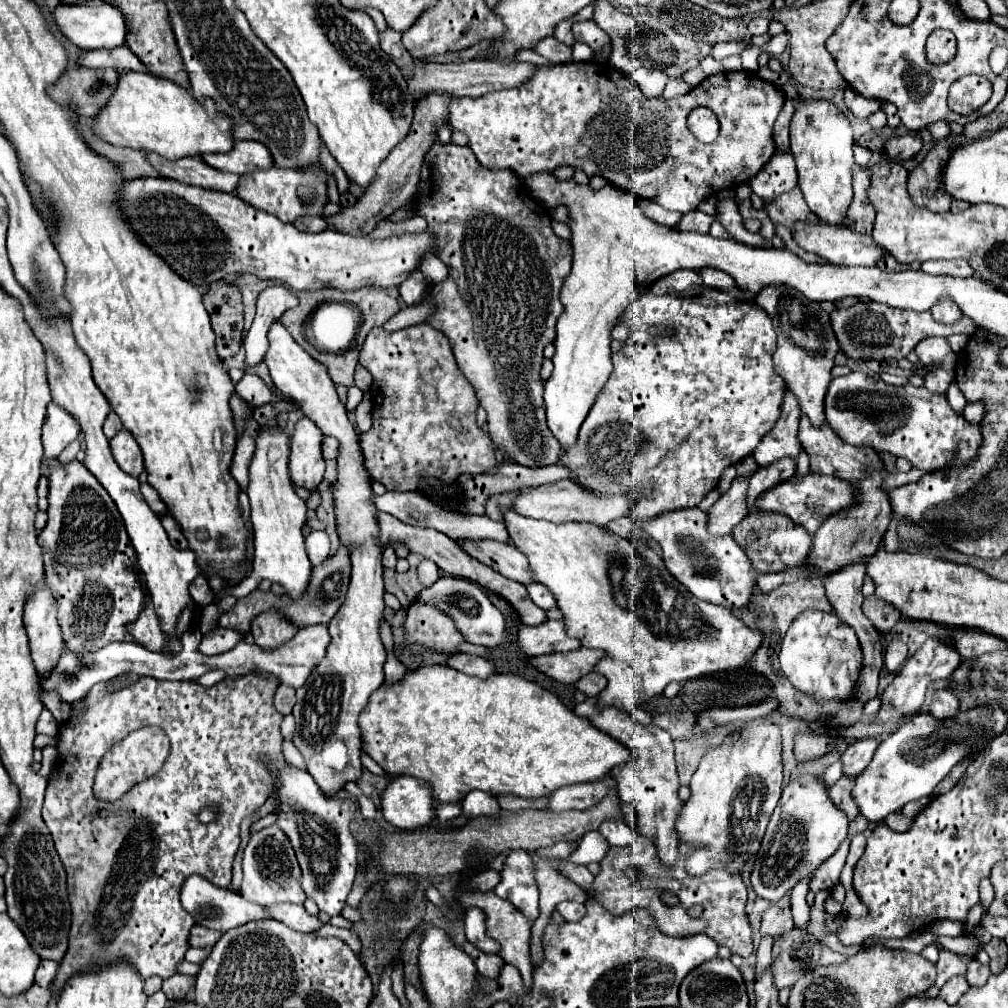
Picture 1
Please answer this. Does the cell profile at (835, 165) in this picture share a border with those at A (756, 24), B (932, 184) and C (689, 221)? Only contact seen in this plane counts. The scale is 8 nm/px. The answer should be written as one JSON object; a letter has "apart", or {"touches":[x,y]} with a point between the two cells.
{"A":"apart","B":"apart","C":"apart"}

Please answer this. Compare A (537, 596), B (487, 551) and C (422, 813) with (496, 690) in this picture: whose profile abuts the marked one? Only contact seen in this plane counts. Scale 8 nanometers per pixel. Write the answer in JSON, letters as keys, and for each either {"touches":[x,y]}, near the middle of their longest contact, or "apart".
{"A":"apart","B":"apart","C":{"touches":[419,778]}}

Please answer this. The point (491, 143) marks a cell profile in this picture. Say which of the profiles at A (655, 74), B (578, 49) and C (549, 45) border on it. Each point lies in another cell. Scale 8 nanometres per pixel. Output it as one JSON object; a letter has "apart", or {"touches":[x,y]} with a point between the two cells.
{"A":{"touches":[641,90]},"B":{"touches":[582,62]},"C":{"touches":[562,63]}}

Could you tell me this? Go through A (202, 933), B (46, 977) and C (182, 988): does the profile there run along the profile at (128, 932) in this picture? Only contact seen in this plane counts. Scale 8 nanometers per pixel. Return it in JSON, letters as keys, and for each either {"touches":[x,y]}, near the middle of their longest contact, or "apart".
{"A":{"touches":[189,935]},"B":{"touches":[56,972]},"C":{"touches":[169,976]}}

